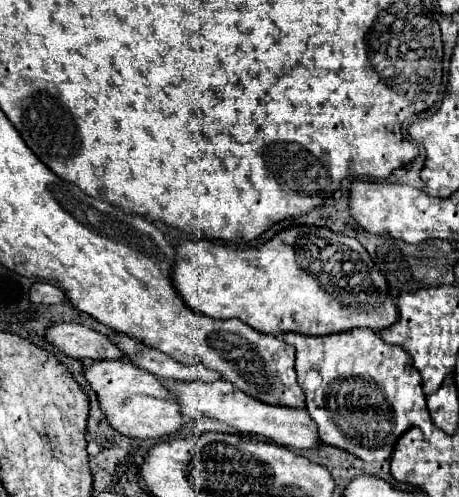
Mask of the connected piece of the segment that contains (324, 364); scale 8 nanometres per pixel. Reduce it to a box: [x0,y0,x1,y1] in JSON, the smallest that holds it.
[283,328,433,462]

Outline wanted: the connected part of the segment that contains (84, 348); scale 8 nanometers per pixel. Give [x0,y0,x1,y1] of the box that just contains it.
[47,324,125,360]

